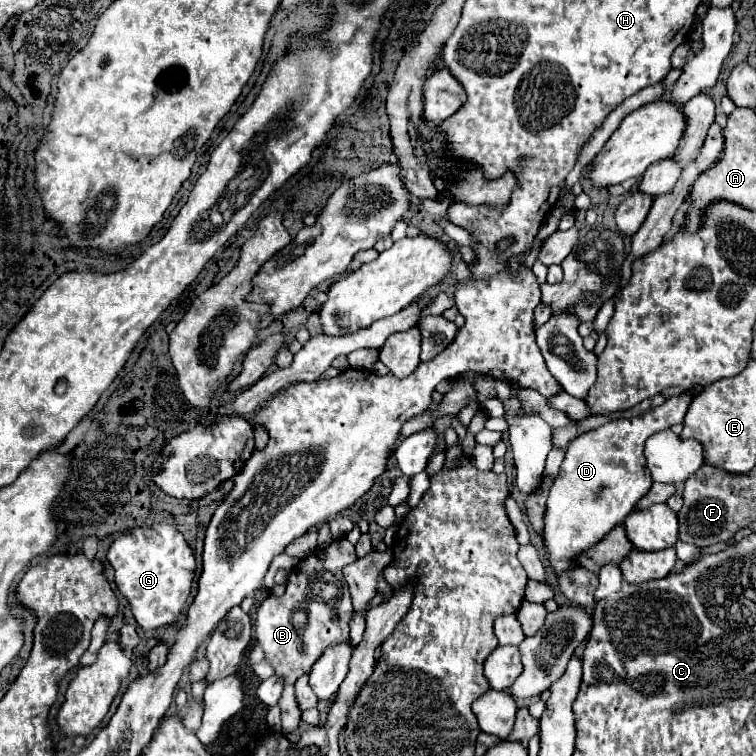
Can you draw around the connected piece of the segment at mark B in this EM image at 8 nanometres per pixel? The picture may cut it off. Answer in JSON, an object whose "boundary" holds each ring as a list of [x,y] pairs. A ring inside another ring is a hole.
{"boundary":[[[346,537],[332,541],[328,549],[316,549],[292,569],[286,593],[282,597],[270,595],[256,611],[258,645],[262,647],[266,661],[274,667],[274,673],[284,679],[284,693],[278,701],[284,733],[290,733],[300,725],[300,709],[294,697],[296,679],[310,673],[310,667],[326,649],[346,643],[350,637],[350,619],[354,611],[342,569],[354,563],[354,559],[358,559],[354,545]],[[298,615],[304,615],[304,623]]]}

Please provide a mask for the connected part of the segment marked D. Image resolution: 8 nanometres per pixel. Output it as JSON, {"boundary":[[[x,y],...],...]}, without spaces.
{"boundary":[[[690,393],[670,397],[664,405],[644,415],[610,421],[570,441],[560,473],[550,487],[544,513],[544,551],[556,575],[580,567],[578,555],[602,541],[614,525],[622,523],[634,511],[638,499],[650,491],[652,477],[644,461],[644,443],[650,435],[682,423],[690,399]]]}

